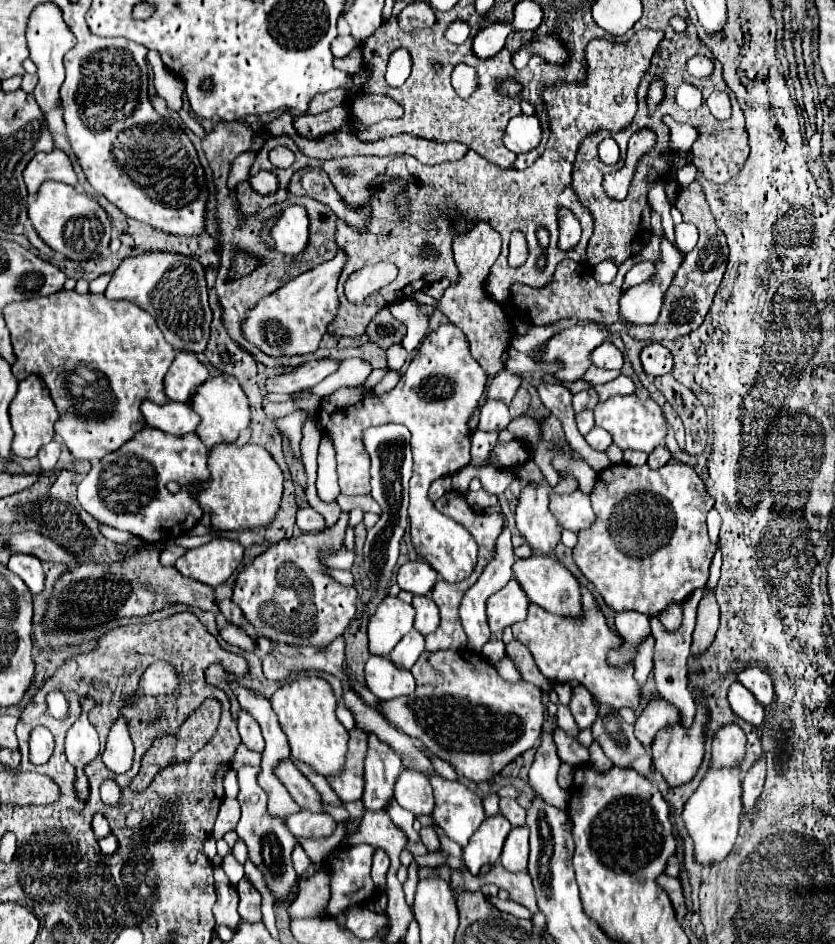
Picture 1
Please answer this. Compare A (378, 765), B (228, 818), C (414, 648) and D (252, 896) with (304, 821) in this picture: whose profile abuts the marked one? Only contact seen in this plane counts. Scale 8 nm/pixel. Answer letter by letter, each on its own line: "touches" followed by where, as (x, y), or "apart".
A: apart
B: apart
C: apart
D: apart

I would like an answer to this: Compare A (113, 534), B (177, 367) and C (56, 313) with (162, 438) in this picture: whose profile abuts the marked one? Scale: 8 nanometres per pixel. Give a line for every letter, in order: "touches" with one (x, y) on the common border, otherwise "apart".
A: touches (119, 529)
B: apart
C: touches (121, 445)

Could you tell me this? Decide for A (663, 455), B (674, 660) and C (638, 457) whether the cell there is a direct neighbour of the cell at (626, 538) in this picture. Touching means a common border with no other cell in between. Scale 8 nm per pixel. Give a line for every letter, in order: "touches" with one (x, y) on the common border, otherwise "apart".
A: touches (659, 467)
B: touches (693, 591)
C: touches (633, 465)

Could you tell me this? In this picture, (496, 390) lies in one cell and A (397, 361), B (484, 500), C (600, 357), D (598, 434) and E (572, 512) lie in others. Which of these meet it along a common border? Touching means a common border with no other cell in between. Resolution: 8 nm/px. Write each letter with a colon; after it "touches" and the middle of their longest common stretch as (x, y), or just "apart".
A: apart
B: apart
C: apart
D: apart
E: apart

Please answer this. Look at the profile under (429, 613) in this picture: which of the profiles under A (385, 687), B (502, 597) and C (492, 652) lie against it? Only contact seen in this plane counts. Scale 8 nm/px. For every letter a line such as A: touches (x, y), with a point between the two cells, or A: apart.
A: apart
B: apart
C: apart

